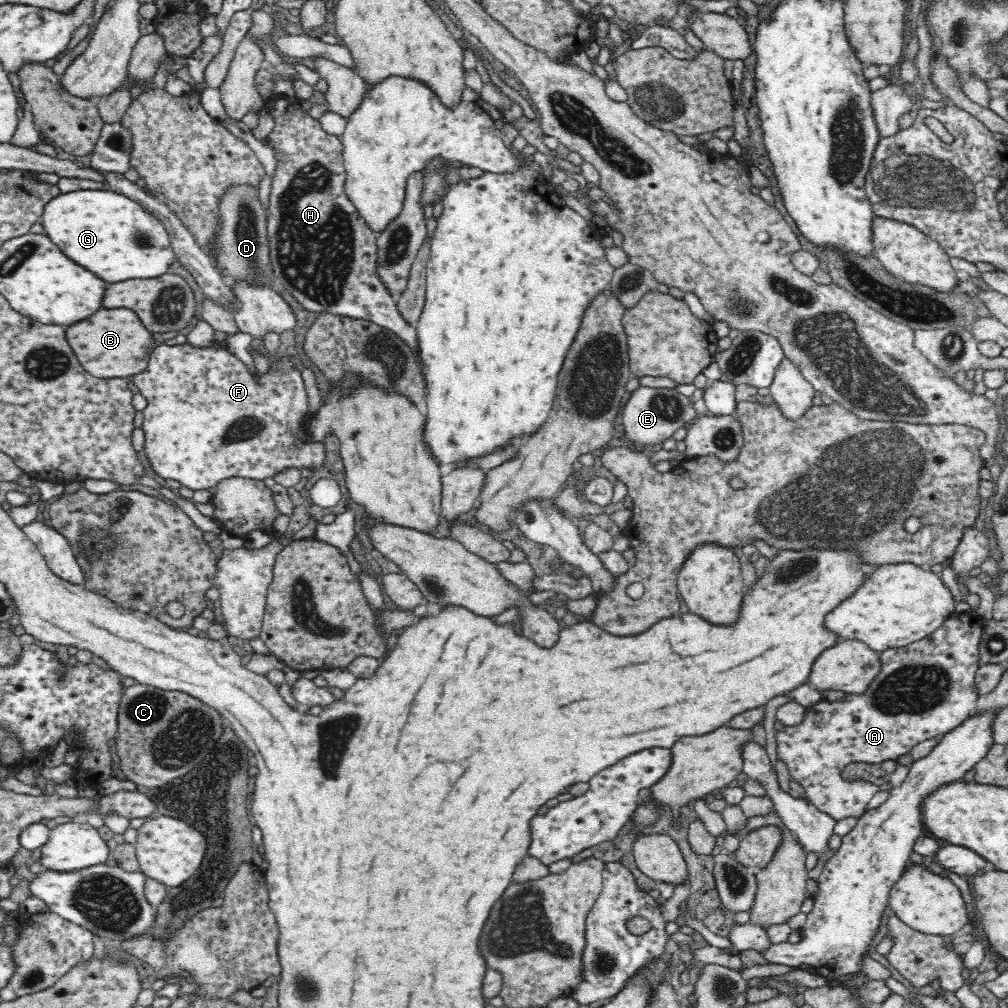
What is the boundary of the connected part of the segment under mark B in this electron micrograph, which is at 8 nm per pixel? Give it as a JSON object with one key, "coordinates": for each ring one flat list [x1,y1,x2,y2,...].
{"coordinates":[[128,308,98,310,92,318,76,322,76,326,68,326,66,338,84,370,94,378,102,379,130,378,132,374,144,370,153,349,152,342,158,341,152,338,152,334,140,324,138,316]]}

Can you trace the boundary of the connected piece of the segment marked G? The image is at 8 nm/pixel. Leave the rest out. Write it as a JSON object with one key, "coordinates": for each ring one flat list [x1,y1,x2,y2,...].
{"coordinates":[[81,186,74,192,60,193,44,205,40,220,44,234,72,258,78,266,92,270,104,282,122,282,130,278,156,278,166,274,164,268,170,268,174,262,175,254,171,240,163,222,153,214,148,214,144,207,136,204,134,200,101,186]]}

